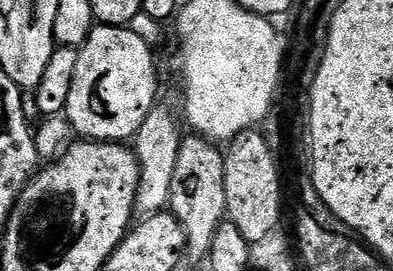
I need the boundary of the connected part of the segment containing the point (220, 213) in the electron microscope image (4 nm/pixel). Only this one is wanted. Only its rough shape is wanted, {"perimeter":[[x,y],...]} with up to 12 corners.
{"perimeter":[[182,137],[168,209],[190,255],[226,221],[224,153]]}

